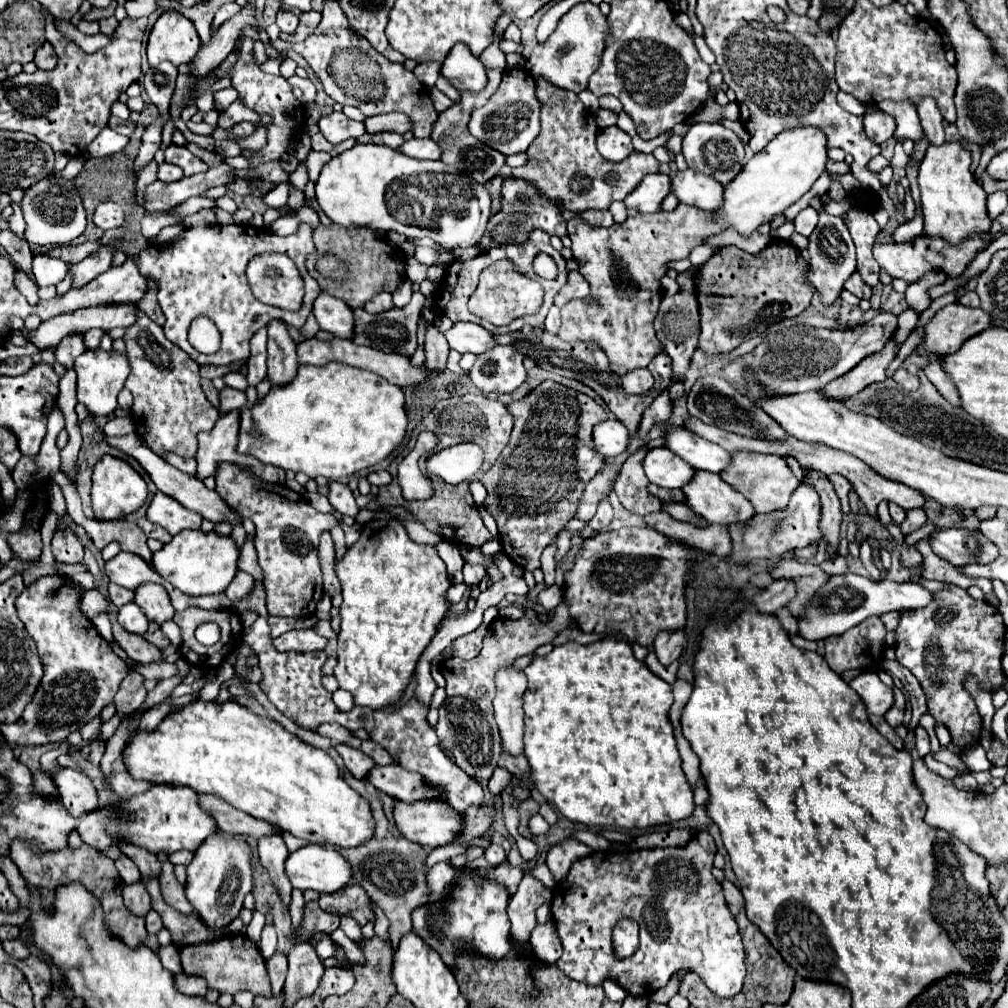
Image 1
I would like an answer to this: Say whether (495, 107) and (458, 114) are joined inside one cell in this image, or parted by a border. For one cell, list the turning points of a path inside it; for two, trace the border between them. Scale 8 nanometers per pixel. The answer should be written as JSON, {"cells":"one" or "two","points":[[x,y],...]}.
{"cells":"two","points":[[504,70],[501,84],[495,93],[491,95],[491,98],[482,107],[471,111],[468,130],[481,143],[500,151],[506,156]]}

